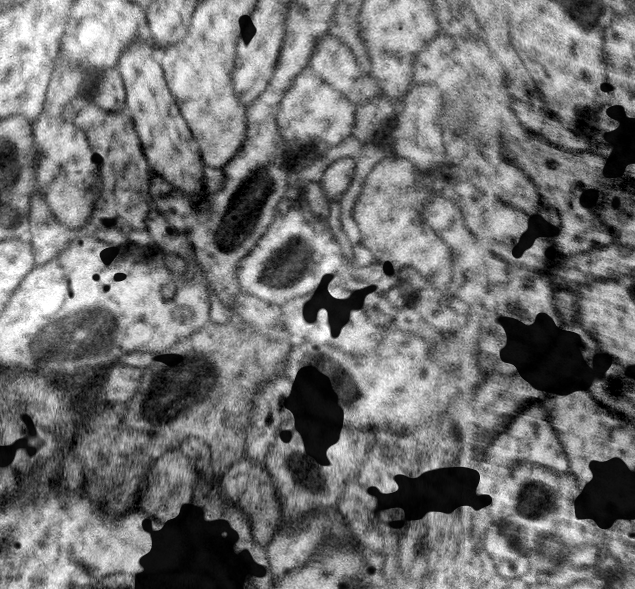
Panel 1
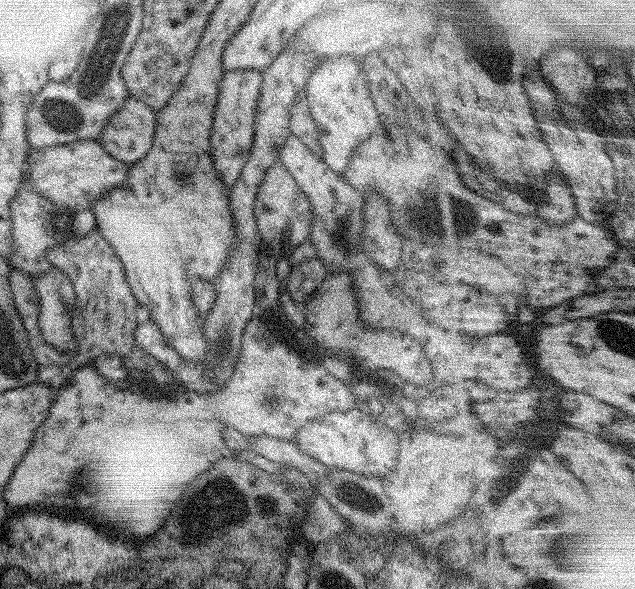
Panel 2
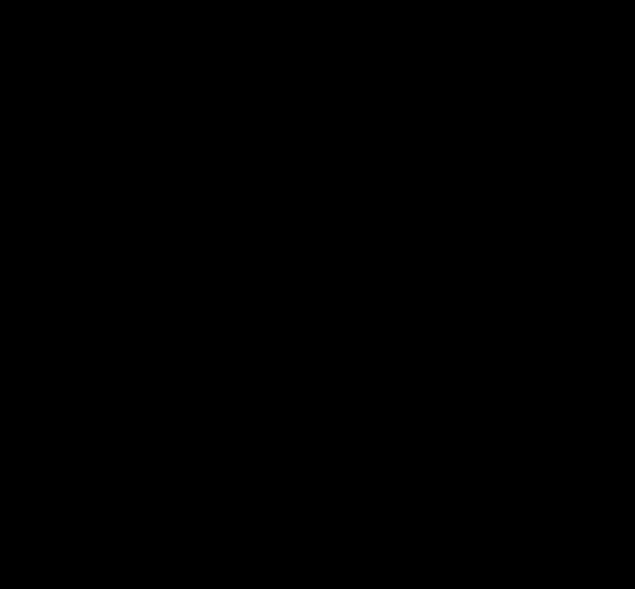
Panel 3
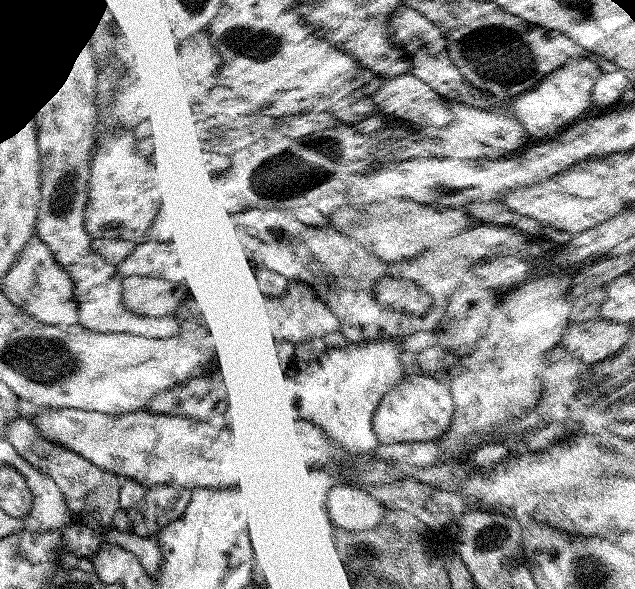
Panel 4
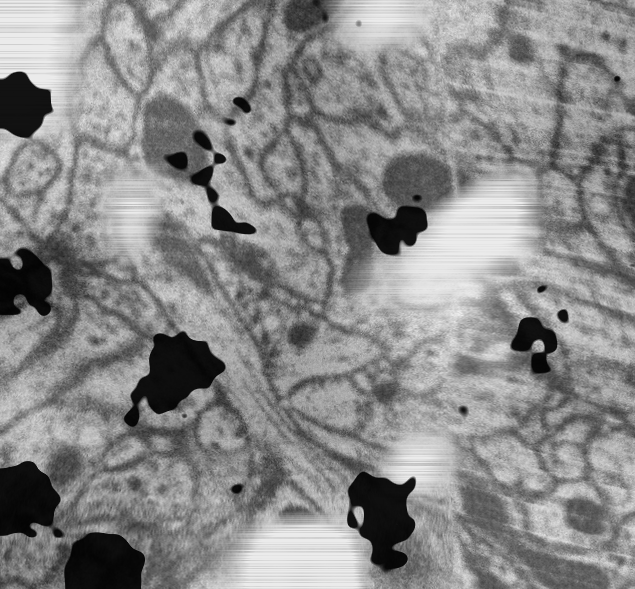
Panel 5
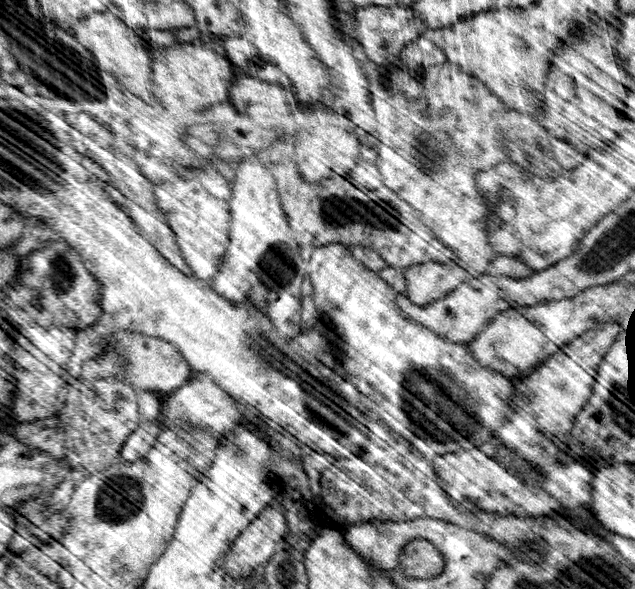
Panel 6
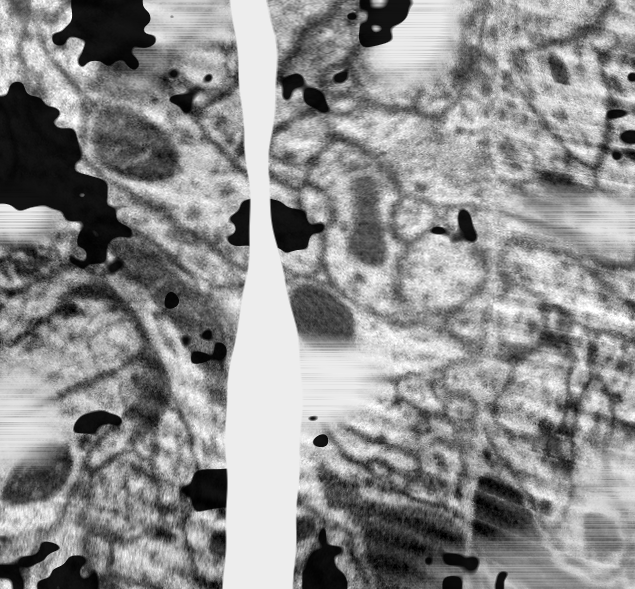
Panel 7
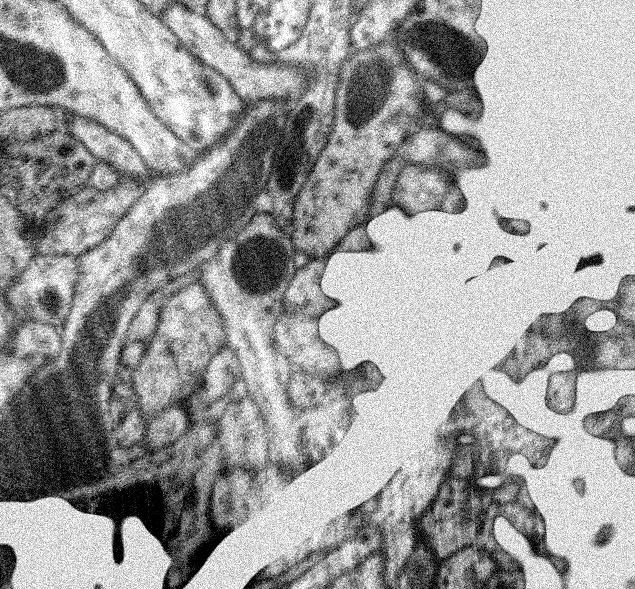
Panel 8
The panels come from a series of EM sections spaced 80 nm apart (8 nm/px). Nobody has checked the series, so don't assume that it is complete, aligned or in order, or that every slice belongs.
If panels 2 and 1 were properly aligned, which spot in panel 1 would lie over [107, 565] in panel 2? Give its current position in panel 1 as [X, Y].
[84, 429]

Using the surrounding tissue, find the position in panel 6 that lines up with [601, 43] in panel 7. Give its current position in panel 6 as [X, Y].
[547, 4]

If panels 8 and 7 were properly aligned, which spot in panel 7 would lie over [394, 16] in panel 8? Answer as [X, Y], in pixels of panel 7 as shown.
[70, 103]

